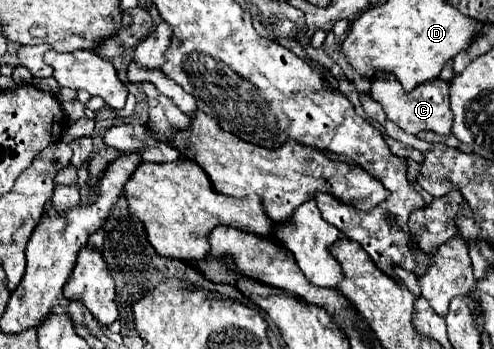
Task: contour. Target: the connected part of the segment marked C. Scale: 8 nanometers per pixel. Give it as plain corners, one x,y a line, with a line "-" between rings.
379,71
369,79
369,85
371,85
369,95
383,107
387,119
393,121
397,127
401,127
405,133
417,135
419,131
435,131
441,135
449,135
453,115
449,109
449,91
447,91
449,85
447,85
447,81
433,79
433,81
421,83
413,91
403,91
401,83
397,81
397,77
391,71

